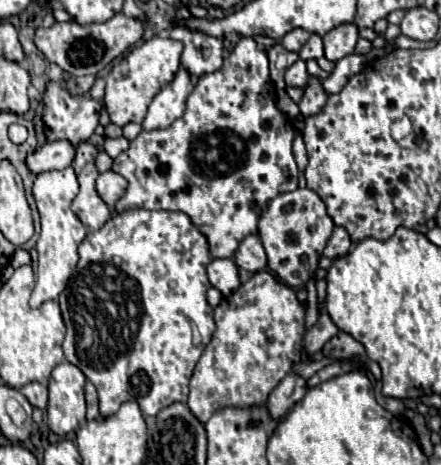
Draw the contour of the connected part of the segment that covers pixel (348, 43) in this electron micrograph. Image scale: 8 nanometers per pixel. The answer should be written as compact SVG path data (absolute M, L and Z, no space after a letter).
M346 23L346 25L338 25L332 31L328 31L324 35L324 51L326 51L326 59L330 61L338 61L344 55L354 53L356 41L358 41L358 27L354 23Z

